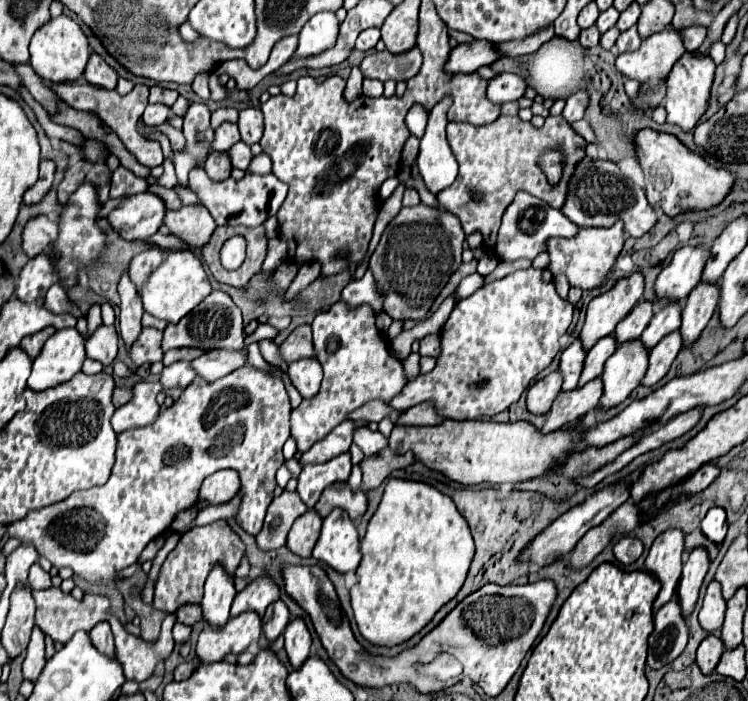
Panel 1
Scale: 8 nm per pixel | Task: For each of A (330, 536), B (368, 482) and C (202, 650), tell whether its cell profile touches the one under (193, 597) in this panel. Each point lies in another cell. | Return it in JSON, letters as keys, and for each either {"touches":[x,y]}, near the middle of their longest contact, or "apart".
{"A":"apart","B":"apart","C":"apart"}

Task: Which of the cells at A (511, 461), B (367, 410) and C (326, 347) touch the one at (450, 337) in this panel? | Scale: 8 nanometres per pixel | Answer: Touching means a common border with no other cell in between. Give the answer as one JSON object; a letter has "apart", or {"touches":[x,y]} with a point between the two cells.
{"A":{"touches":[466,419]},"B":{"touches":[393,408]},"C":{"touches":[399,392]}}

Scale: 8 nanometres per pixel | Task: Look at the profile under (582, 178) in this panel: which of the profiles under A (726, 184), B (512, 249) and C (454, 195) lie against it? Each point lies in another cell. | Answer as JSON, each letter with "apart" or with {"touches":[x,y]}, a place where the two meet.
{"A":{"touches":[648,201]},"B":{"touches":[570,219]},"C":{"touches":[568,183]}}

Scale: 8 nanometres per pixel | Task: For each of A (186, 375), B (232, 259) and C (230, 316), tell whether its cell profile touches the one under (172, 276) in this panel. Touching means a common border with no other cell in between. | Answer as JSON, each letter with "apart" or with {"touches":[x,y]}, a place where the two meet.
{"A":"apart","B":"apart","C":{"touches":[191,310]}}

